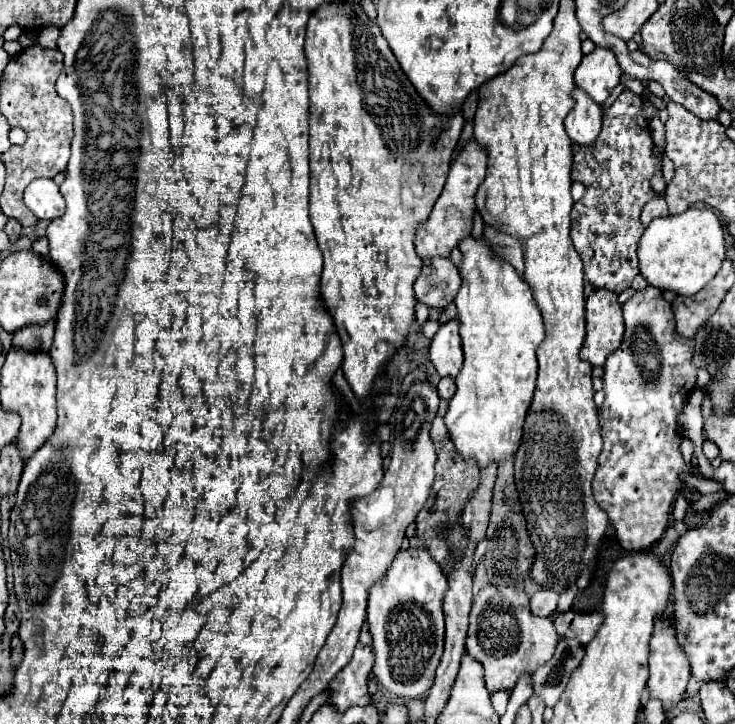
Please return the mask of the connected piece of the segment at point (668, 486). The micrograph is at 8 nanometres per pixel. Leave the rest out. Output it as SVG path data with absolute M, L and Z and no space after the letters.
M647 286L645 290L635 292L623 304L623 318L623 342L605 362L605 402L599 408L603 450L599 454L597 472L593 478L593 496L607 512L619 544L625 550L645 550L653 546L667 530L673 502L683 486L683 482L679 480L679 472L689 472L679 452L679 442L683 436L677 426L677 414L683 408L687 394L695 388L697 366L693 364L693 340L683 338L675 332L673 310L671 304L663 300L661 290Z

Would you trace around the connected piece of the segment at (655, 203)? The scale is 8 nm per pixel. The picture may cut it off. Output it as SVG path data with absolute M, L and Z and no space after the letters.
M655 196L655 198L643 208L643 212L641 212L641 222L643 222L643 226L649 226L649 222L651 222L653 218L667 216L667 214L669 214L669 210L667 210L665 198L663 198L663 196Z

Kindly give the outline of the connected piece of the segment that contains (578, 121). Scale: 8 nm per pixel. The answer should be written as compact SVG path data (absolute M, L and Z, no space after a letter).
M581 88L573 90L575 106L565 118L565 130L569 138L581 146L589 146L601 132L601 106L593 102Z

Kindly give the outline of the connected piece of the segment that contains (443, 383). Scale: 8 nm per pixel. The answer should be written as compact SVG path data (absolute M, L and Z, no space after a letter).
M441 378L439 384L437 384L437 390L439 390L439 396L441 396L443 400L453 398L453 390L457 390L457 388L455 388L455 378Z

